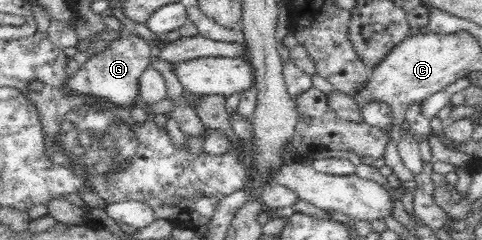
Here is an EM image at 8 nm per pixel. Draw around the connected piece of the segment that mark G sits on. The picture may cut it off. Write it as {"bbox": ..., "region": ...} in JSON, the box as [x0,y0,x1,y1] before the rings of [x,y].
{"bbox":[64,33,152,110],"region":[[[131,33],[121,34],[121,37],[117,38],[109,43],[105,51],[91,56],[75,75],[68,76],[64,83],[64,89],[67,93],[100,97],[123,109],[130,110],[135,105],[143,107],[140,105],[139,79],[143,71],[150,65],[152,47],[141,37]]]}

